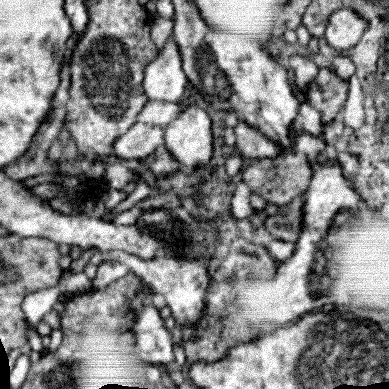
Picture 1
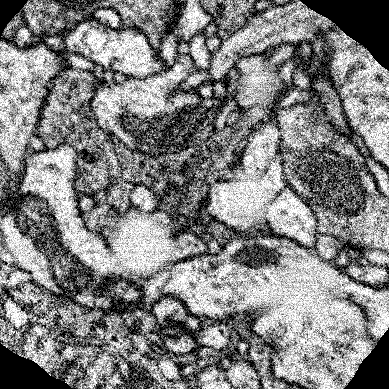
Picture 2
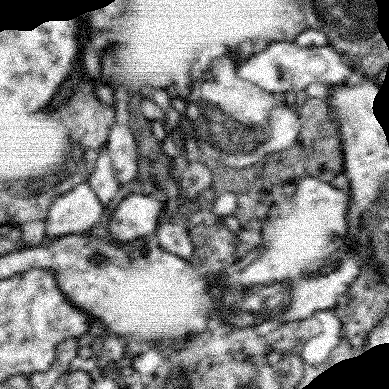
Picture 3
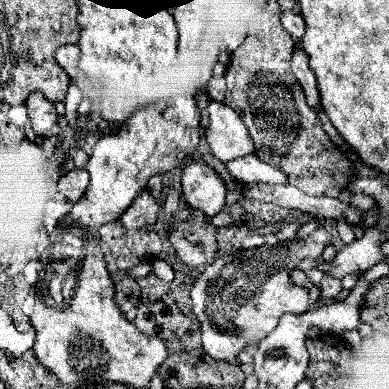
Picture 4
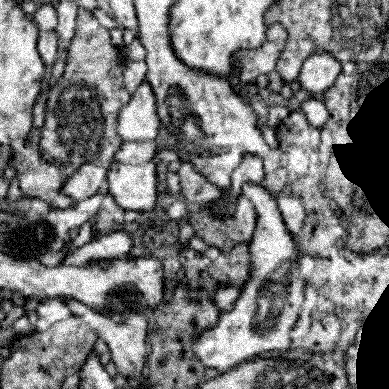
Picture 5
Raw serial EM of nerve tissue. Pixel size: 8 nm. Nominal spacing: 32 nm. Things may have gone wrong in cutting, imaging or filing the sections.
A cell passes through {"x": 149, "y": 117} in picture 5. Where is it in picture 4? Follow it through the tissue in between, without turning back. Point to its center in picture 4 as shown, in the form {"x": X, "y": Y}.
{"x": 228, "y": 139}

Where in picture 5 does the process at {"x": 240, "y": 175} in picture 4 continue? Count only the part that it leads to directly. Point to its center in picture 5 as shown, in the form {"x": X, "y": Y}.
{"x": 135, "y": 154}

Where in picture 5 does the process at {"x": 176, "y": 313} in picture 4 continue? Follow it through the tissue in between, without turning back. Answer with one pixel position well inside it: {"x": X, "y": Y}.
{"x": 173, "y": 368}

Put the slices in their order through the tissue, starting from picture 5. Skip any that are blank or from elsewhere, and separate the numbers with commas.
5, 1, 2, 3, 4

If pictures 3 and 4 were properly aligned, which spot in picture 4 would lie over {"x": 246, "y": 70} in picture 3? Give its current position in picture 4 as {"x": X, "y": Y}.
{"x": 286, "y": 323}

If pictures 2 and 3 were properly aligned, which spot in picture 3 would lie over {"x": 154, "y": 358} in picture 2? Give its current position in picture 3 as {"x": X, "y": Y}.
{"x": 169, "y": 355}

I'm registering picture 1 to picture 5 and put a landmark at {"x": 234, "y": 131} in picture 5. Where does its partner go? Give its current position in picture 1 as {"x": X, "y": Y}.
{"x": 262, "y": 87}

